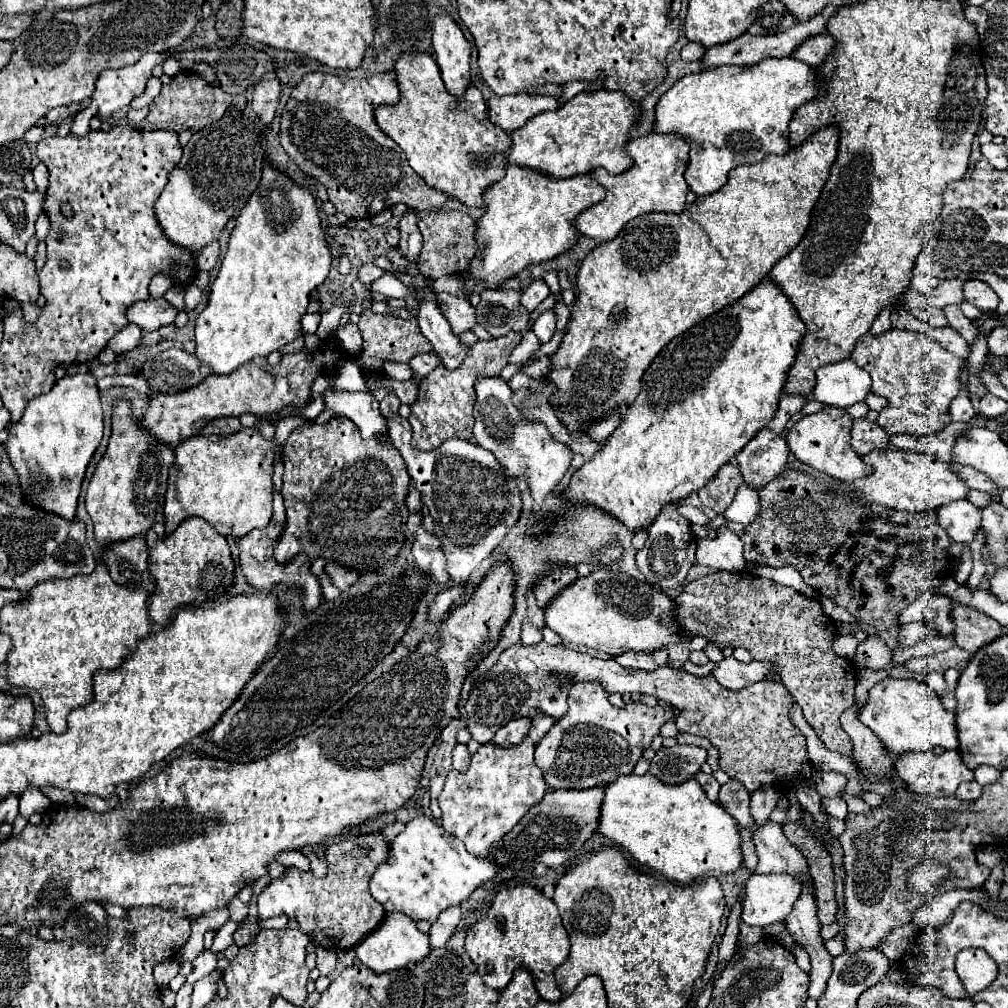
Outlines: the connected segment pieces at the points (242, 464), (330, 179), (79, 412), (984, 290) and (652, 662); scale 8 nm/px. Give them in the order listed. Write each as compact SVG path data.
M241 428L231 436L213 434L183 440L175 450L175 464L169 470L165 534L171 534L189 516L207 520L219 534L235 540L255 528L265 528L273 514L273 462L273 438L263 438L257 428Z
M313 72L313 74L307 74L295 86L287 106L283 108L281 144L285 152L299 164L303 172L313 176L327 188L329 200L333 202L337 212L343 212L351 220L373 218L397 202L403 202L415 210L429 210L429 208L441 206L447 200L443 192L437 192L435 188L427 186L427 182L419 174L415 174L415 170L409 166L407 156L403 154L399 144L395 144L377 126L373 116L375 108L383 104L397 104L397 102L399 102L399 86L393 72L373 74L361 80Z
M75 374L57 380L51 392L27 404L21 422L11 422L7 432L9 438L3 446L19 474L21 492L25 492L29 504L73 520L87 464L103 438L103 410L95 378L91 374Z
M981 280L965 282L965 298L981 312L995 312L999 304L999 296L995 294L995 290Z
M663 648L663 650L657 650L657 652L649 652L649 654L645 654L645 652L639 652L639 654L625 652L621 656L615 656L615 660L625 668L651 672L651 670L657 670L657 668L667 664L667 650Z

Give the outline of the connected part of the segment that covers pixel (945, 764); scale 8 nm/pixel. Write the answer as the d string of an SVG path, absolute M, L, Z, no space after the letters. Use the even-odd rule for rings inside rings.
M907 752L907 754L901 754L899 760L895 762L895 772L897 772L897 778L901 782L905 782L905 786L911 792L929 794L935 798L951 796L951 794L955 794L959 784L973 782L973 772L969 768L965 768L959 752L943 752L941 756L937 756L933 752Z

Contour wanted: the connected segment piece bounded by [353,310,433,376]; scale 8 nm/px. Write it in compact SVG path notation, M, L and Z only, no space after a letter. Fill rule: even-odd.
M367 310L367 314L361 316L361 334L363 334L363 344L359 352L353 356L353 362L361 368L365 376L373 376L373 374L383 376L383 362L389 362L389 360L409 362L417 354L433 352L433 346L429 344L429 340L425 340L425 336L419 332L415 318L403 320L403 318L373 314L371 310Z

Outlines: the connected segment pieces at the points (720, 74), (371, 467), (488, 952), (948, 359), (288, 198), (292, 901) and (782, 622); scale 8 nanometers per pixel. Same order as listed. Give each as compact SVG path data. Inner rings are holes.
M765 58L763 62L759 64L753 64L753 66L719 66L719 68L709 68L709 70L703 70L703 72L697 72L697 74L687 74L683 76L679 82L673 84L671 90L667 90L661 98L659 98L659 104L655 108L655 114L657 114L657 122L655 122L655 132L673 132L673 130L679 130L679 134L689 142L691 146L691 152L689 152L689 166L687 166L687 172L685 172L685 180L689 184L689 188L699 194L699 196L705 196L705 194L713 194L717 192L721 186L725 186L727 182L727 176L729 172L735 168L735 166L741 166L741 164L757 164L761 162L765 156L769 154L785 154L789 150L789 120L793 118L795 110L813 100L817 96L817 70L811 68L809 64L803 64L801 60L795 60L795 58Z
M341 416L331 418L327 424L305 424L295 428L283 446L283 498L287 508L287 526L275 546L277 562L291 560L297 552L305 552L311 560L325 558L349 568L367 572L385 560L393 560L405 542L407 508L405 496L409 488L409 472L397 448L381 444L375 438L363 440L357 426Z
M533 886L499 890L489 908L489 918L483 918L467 932L465 950L489 988L503 990L509 984L513 970L525 966L531 972L535 988L543 1000L557 1002L561 998L553 972L561 962L567 960L569 936L561 924L555 902L549 900L541 890Z
M889 330L881 336L863 334L851 360L865 368L873 380L871 392L887 398L887 406L879 412L877 424L889 434L929 436L941 432L949 420L949 404L961 392L959 368L961 358L947 352L939 342L921 332Z
M265 160L261 184L237 216L237 224L229 238L227 256L223 258L219 274L211 286L209 304L197 318L197 358L203 364L209 364L215 374L231 374L237 366L249 362L253 356L269 356L269 352L279 350L287 342L299 338L303 334L301 318L307 312L309 294L327 278L331 260L333 256L321 230L313 194L277 170L271 160Z
M381 832L373 834L351 834L339 842L327 846L327 866L329 874L317 878L311 872L301 872L297 868L287 868L287 874L279 880L273 880L257 898L259 918L275 918L287 914L297 920L301 932L311 936L311 940L327 950L349 950L363 940L377 924L383 920L383 908L369 894L371 874L381 862L389 856L389 846L383 840Z
M713 572L705 578L699 578L685 586L683 594L677 600L677 620L689 634L701 634L709 642L713 642L719 650L727 646L745 648L753 660L773 662L779 670L781 682L793 694L795 702L801 706L807 724L817 732L827 750L841 752L851 756L851 740L847 732L841 728L841 714L853 706L853 688L855 688L855 666L853 662L837 656L833 652L833 640L837 636L835 622L827 618L817 600L795 592L793 588L779 586L773 580L753 576L749 572Z

